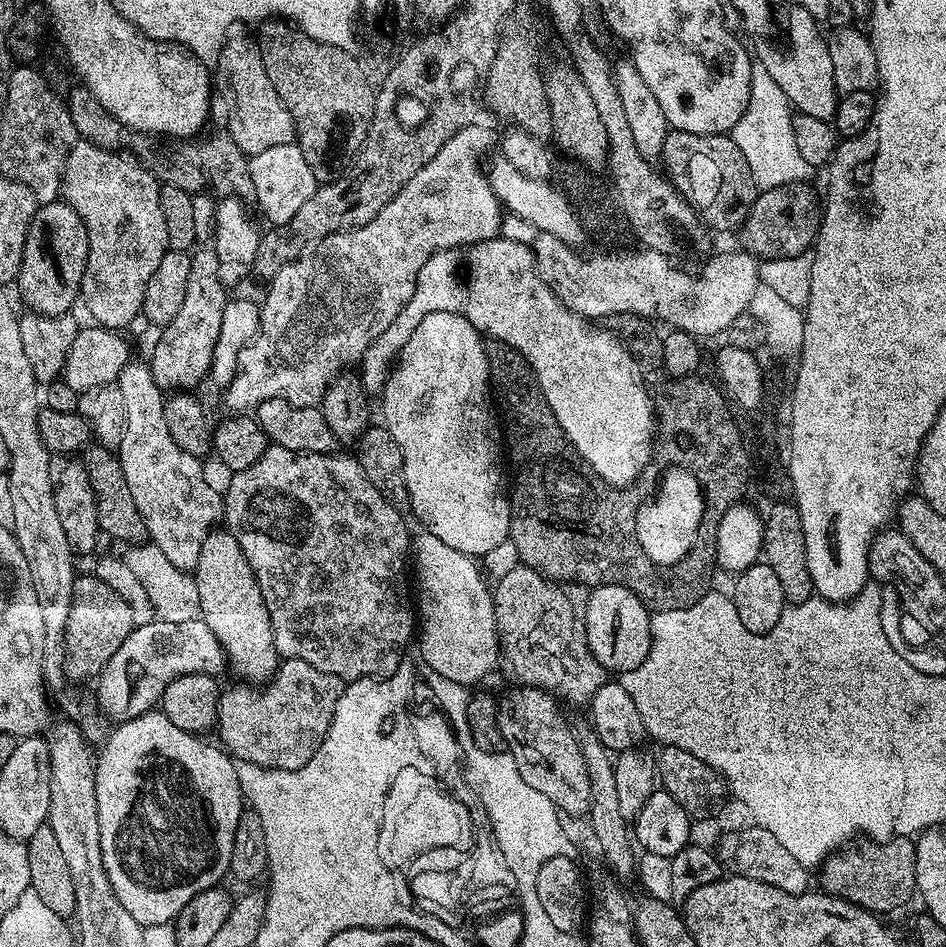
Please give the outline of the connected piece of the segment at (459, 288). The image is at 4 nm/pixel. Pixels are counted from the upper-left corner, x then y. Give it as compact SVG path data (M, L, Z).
M456 250L434 254L426 262L426 266L422 266L410 302L406 302L402 314L398 314L398 318L394 318L394 322L390 322L390 327L382 330L382 334L378 334L378 338L374 338L374 342L370 342L366 354L360 359L358 375L365 392L375 394L383 389L384 383L388 381L388 374L395 365L396 357L400 355L406 342L410 342L410 334L414 334L418 322L422 322L422 318L426 318L426 314L460 312L463 309L466 288L462 283L461 272L462 256Z

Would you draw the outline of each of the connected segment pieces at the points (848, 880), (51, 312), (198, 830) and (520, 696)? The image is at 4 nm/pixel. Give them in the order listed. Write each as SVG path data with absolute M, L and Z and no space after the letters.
M907 836L863 843L853 843L833 852L820 865L818 875L824 883L823 891L873 914L892 912L895 908L902 907L911 896L915 897L915 843Z
M62 198L41 204L36 209L30 234L26 236L26 250L14 285L20 291L29 313L38 316L62 316L73 311L72 303L80 296L80 283L88 265L88 235L78 210Z
M159 710L142 714L133 720L126 720L115 725L112 734L107 735L103 743L104 750L95 757L96 781L94 794L98 802L98 826L100 827L100 842L102 844L102 866L110 878L110 886L116 892L118 902L130 913L140 925L171 925L176 916L194 898L194 894L202 894L202 890L210 890L221 883L223 876L229 875L230 853L234 851L234 830L238 830L238 822L246 810L246 801L236 773L237 761L223 747L215 743L207 744L207 739L193 736L186 730L178 730L170 718Z
M512 686L504 697L499 697L498 726L502 730L506 751L514 758L522 779L550 798L553 806L565 817L583 817L590 806L590 774L586 774L577 733L568 729L559 706L550 692Z

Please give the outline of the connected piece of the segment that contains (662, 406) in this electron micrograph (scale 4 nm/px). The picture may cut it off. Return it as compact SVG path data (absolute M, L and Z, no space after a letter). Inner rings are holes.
M515 351L514 354L517 358L521 357L522 361L521 366L516 366L518 372L514 370L513 381L498 383L495 375L489 372L484 376L484 400L488 400L488 416L492 416L492 432L496 432L496 468L500 468L500 492L504 495L503 509L506 510L503 537L499 544L512 548L508 552L512 556L512 566L502 572L499 580L507 580L512 572L528 571L540 577L544 584L551 585L551 588L580 589L587 595L581 617L583 625L588 620L592 602L590 598L593 594L603 588L624 589L637 599L637 604L644 610L648 622L650 650L655 647L655 619L658 612L689 609L713 587L712 575L718 572L716 531L726 510L745 495L740 490L740 484L710 482L706 490L698 490L700 514L686 550L678 558L668 556L668 560L658 560L648 552L646 542L642 542L640 538L640 516L660 498L664 482L670 474L684 474L684 468L678 468L681 464L678 456L674 452L660 452L660 448L672 448L672 432L680 436L680 444L688 440L688 448L692 448L692 440L704 440L704 436L696 436L696 428L692 426L698 421L698 417L706 417L706 420L715 425L722 419L728 406L730 407L729 401L723 391L712 392L712 384L707 378L701 378L696 384L683 384L679 378L666 378L664 364L656 364L656 360L639 361L641 373L650 378L653 389L657 388L656 392L648 388L644 393L644 400L648 400L648 420L656 416L656 408L659 416L652 428L648 428L648 456L644 459L644 464L636 468L636 476L632 476L632 481L615 484L592 465L592 460L586 459L584 452L578 451L577 439L568 436L568 428L563 428L560 419L554 416L552 401L545 393L542 374L537 371L537 361L528 361L528 355L520 351Z

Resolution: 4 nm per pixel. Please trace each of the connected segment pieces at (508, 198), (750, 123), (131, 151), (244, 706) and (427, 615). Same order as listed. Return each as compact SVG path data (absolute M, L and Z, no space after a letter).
M497 158L492 164L492 169L487 169L488 185L492 192L500 199L501 205L511 215L517 216L519 220L530 222L537 232L554 234L562 242L573 246L580 246L583 240L586 240L586 233L572 208L571 202L567 196L555 183L548 180L535 180L528 176L523 176L518 170L503 158Z
M753 63L750 74L750 102L746 102L746 114L738 118L730 135L738 150L742 150L742 158L746 158L746 166L750 166L750 174L757 189L811 181L814 167L802 158L801 151L798 150L794 140L793 117L794 109L781 87L770 78L770 73L764 66Z
M76 86L76 89L69 96L66 96L66 103L70 118L74 122L74 130L79 139L90 142L99 148L123 150L127 155L135 156L145 168L149 168L156 175L156 179L160 181L161 185L178 186L178 190L189 194L200 194L205 189L213 188L213 190L208 190L211 190L220 198L236 197L245 202L253 199L254 182L250 178L250 170L248 169L249 157L245 156L238 146L238 142L234 142L234 138L228 135L227 131L220 130L220 132L214 133L213 136L205 135L203 138L161 138L152 135L151 132L134 132L122 122L118 122L118 118L110 115L102 106L102 102L93 98L87 88L83 86Z
M301 660L279 661L277 670L271 680L263 687L236 686L225 691L220 698L220 709L216 715L216 728L220 732L219 743L237 761L256 764L260 768L277 768L278 770L298 770L314 758L318 746L326 738L330 730L330 722L334 718L334 710L338 706L338 698L344 693L345 681L334 678L334 674L326 674L310 662Z
M421 531L410 542L410 564L414 566L414 578L418 592L416 617L418 621L418 644L420 640L421 661L431 669L433 675L455 684L472 686L472 683L488 675L494 664L499 663L499 632L494 614L495 599L486 586L487 579L477 561L447 546L440 538Z

